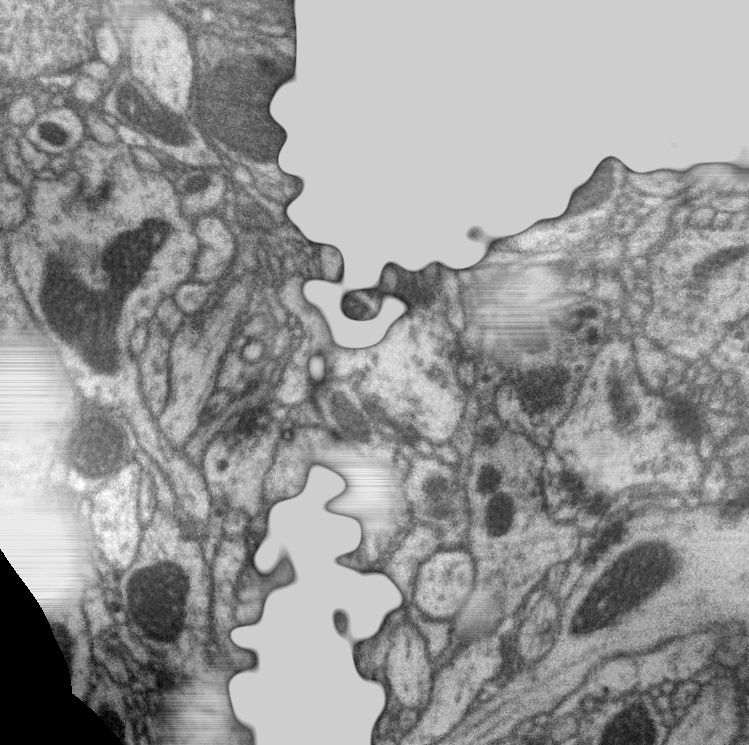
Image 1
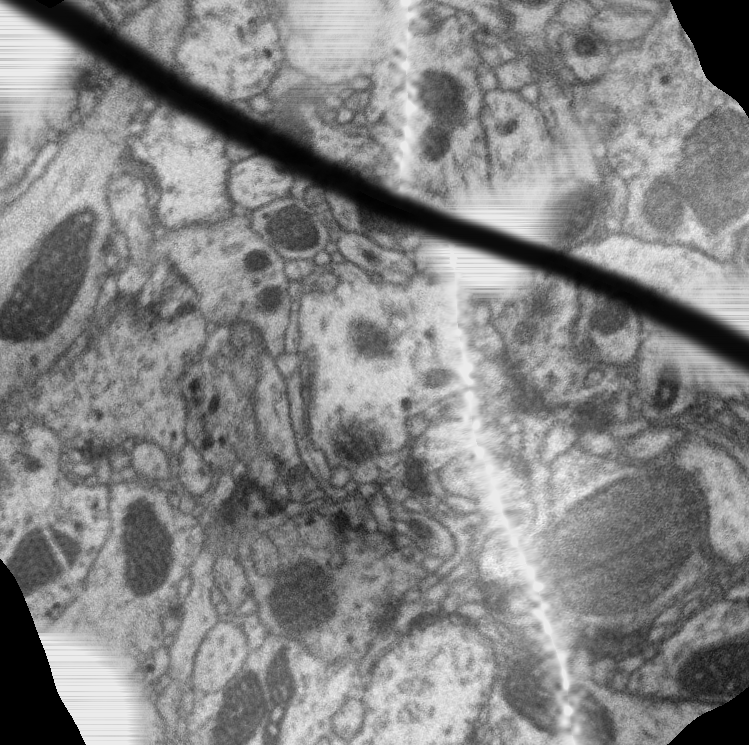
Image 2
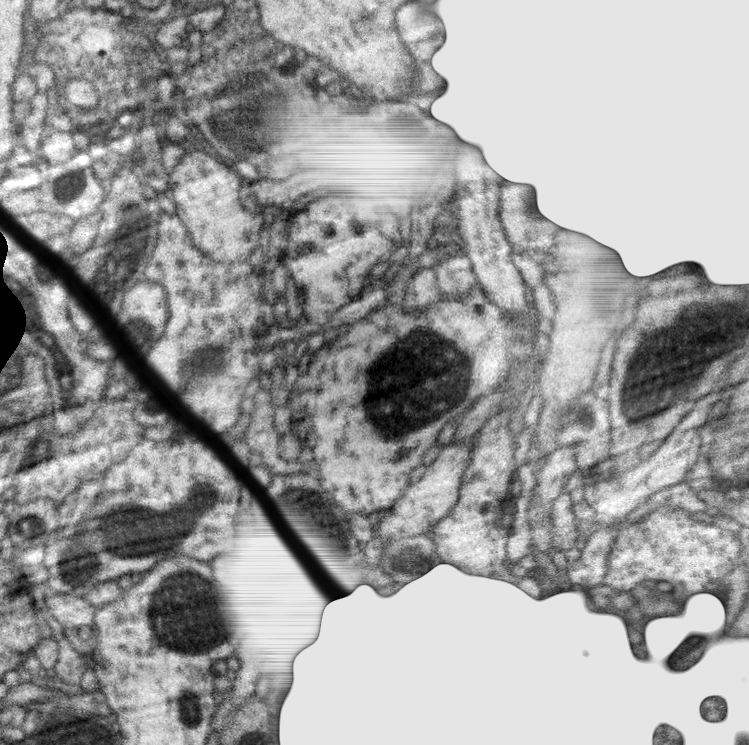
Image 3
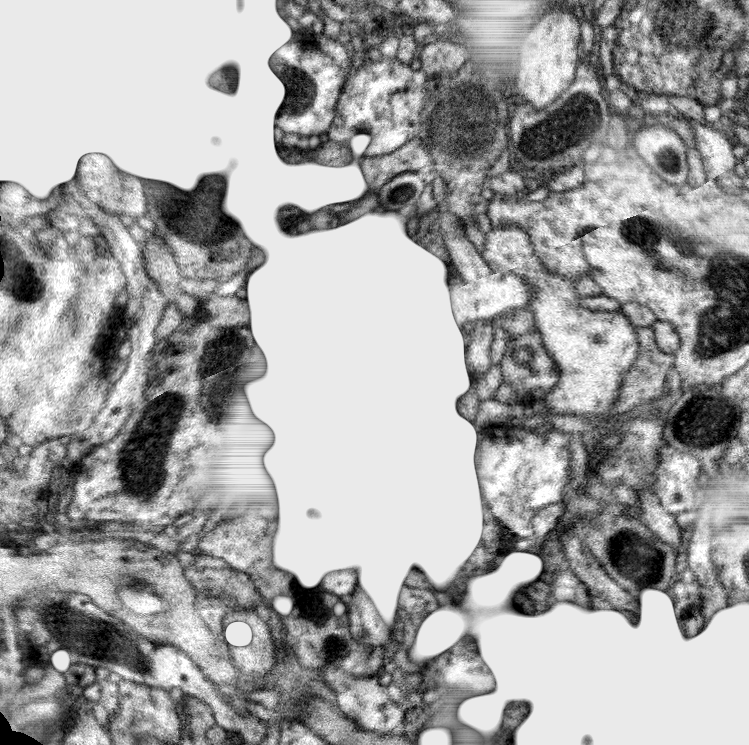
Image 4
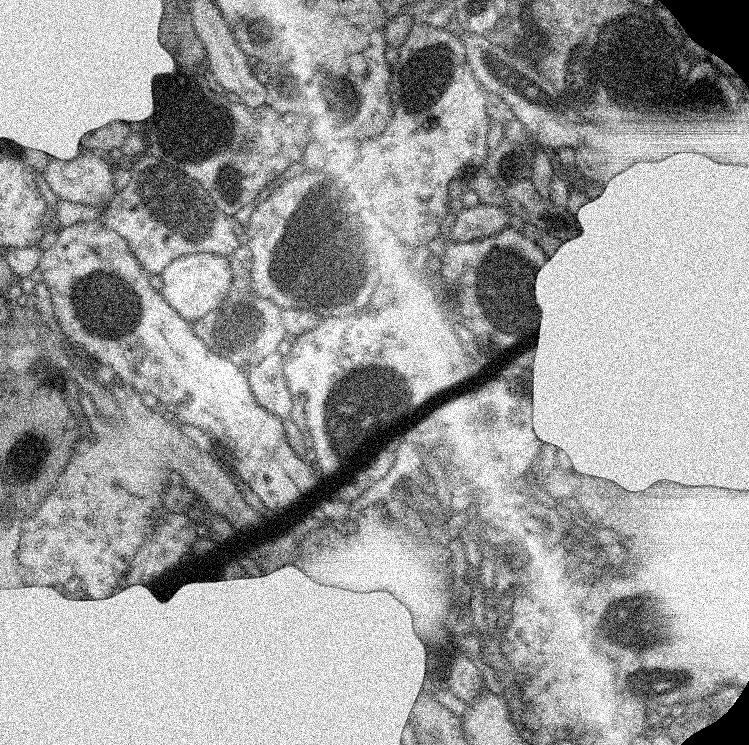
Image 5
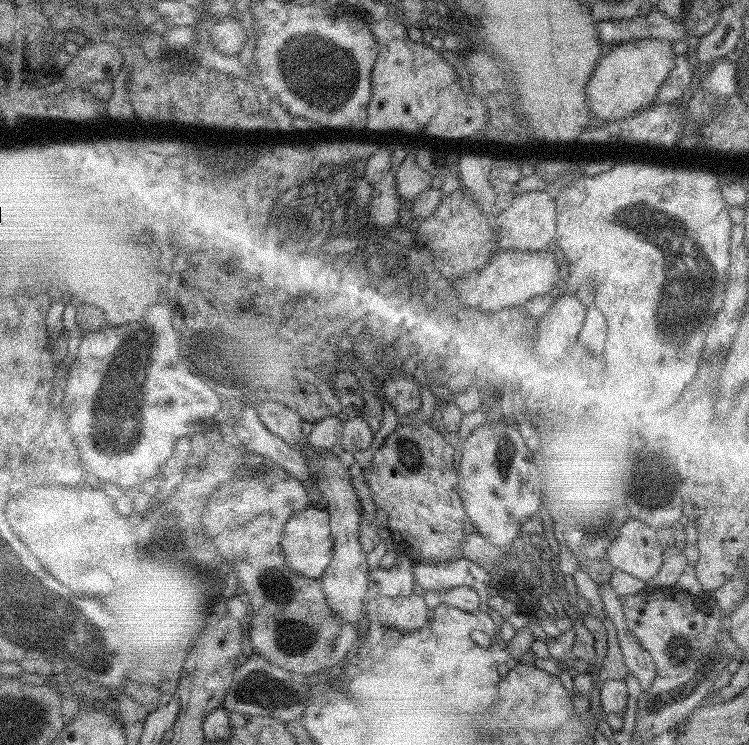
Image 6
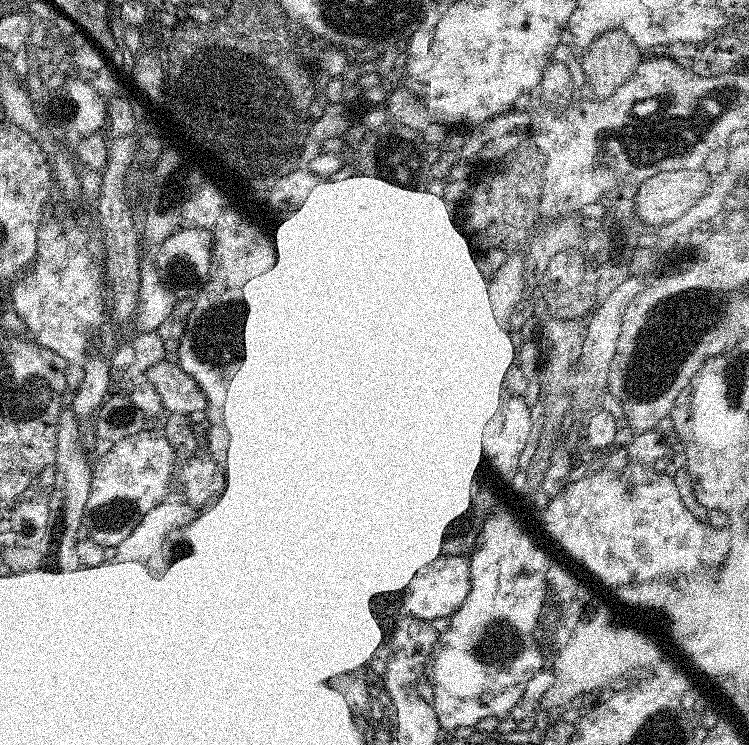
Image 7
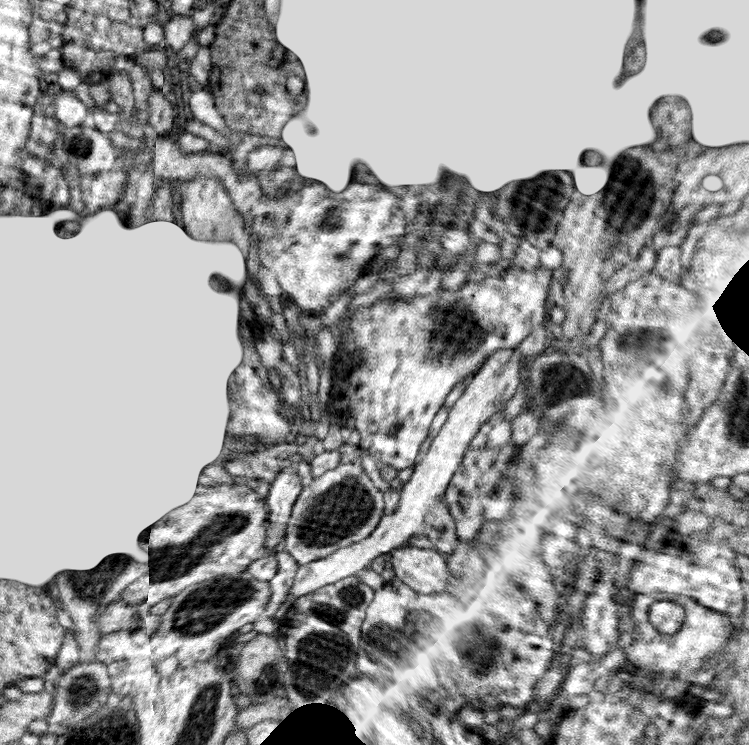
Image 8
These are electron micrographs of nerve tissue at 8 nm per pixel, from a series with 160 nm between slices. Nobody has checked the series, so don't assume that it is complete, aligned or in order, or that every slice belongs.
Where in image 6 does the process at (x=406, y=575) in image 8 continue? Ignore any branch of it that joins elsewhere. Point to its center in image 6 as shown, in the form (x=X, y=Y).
(x=309, y=542)

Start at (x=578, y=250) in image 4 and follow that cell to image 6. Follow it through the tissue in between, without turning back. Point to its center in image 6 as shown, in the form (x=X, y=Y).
(x=530, y=224)

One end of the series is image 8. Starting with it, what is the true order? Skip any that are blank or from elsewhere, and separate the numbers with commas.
8, 3, 5, 7, 2, 1, 4, 6

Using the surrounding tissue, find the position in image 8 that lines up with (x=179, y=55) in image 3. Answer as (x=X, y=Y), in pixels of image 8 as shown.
(x=186, y=52)

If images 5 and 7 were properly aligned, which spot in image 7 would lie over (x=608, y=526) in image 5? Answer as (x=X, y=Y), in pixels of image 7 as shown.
(x=313, y=106)

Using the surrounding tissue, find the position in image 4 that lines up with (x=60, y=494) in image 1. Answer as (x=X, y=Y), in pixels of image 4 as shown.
(x=732, y=457)

